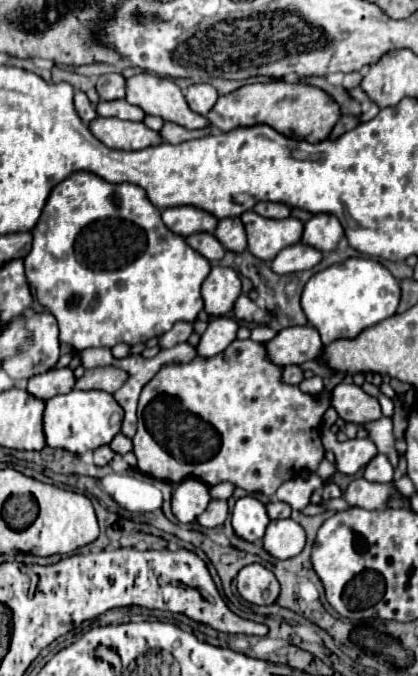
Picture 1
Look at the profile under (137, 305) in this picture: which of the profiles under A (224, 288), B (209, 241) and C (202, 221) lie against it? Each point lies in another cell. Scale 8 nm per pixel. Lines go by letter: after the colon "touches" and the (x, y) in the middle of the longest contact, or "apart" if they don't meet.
A: touches (201, 286)
B: touches (197, 251)
C: touches (169, 228)

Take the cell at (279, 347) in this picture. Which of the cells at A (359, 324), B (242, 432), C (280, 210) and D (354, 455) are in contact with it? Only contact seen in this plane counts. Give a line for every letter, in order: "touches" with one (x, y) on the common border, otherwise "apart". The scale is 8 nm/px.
A: touches (319, 333)
B: touches (270, 358)
C: apart
D: apart

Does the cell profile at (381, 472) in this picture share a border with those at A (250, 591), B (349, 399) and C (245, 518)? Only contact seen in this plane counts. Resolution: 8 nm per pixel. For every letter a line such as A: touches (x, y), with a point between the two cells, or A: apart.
A: apart
B: apart
C: apart

